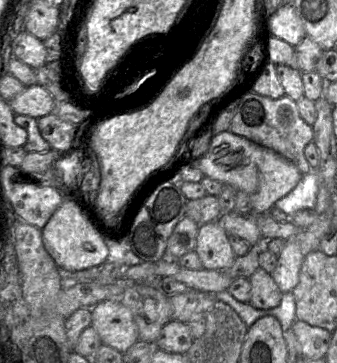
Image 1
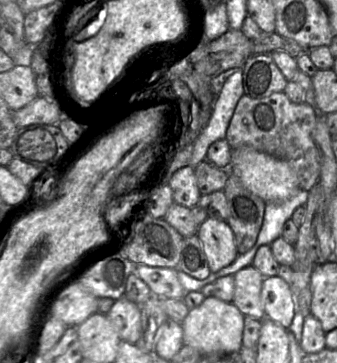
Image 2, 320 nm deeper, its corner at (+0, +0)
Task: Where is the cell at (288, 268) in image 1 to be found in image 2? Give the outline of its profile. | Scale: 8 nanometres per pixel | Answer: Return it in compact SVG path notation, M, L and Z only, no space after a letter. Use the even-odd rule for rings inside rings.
M264 277L261 299L265 318L269 318L288 329L295 312L299 310L295 293L281 277Z

